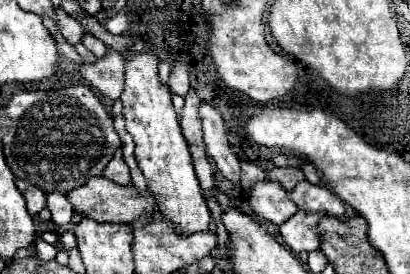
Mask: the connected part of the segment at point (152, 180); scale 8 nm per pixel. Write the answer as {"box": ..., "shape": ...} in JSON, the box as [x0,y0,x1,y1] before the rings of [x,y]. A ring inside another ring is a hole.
{"box":[122,51,210,235],"shape":[[[152,51],[128,53],[126,57],[126,85],[122,93],[126,131],[136,143],[136,161],[148,181],[160,213],[170,219],[182,235],[206,231],[210,225],[210,209],[202,195],[200,183],[194,173],[188,143],[180,131],[178,115],[170,101],[170,89],[158,79],[158,59]]]}

